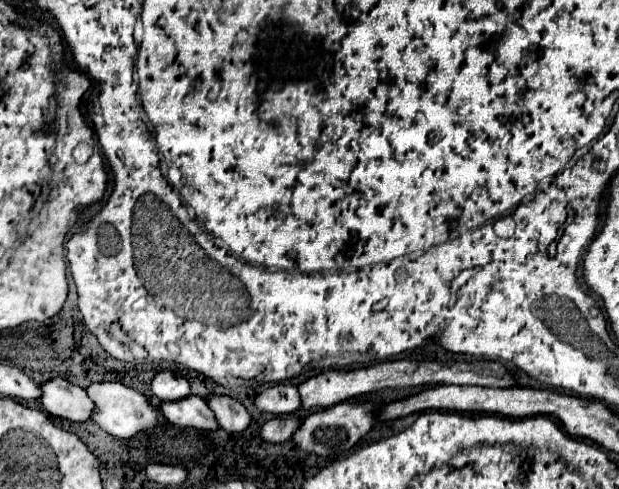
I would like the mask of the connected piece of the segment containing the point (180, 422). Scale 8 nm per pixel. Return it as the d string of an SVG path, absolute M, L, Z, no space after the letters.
M189 396L189 398L183 398L181 402L161 404L161 410L163 410L165 418L175 426L195 428L195 430L203 430L203 432L219 430L213 410L199 396Z

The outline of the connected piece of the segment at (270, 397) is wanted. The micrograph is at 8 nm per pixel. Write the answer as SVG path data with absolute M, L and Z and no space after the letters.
M275 384L255 398L255 406L269 414L291 414L301 408L301 396L291 384Z

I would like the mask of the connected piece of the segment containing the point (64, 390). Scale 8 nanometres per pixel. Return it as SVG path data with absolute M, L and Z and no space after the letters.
M55 378L55 380L49 380L47 384L41 384L41 390L43 390L43 396L39 398L39 404L51 416L67 418L71 422L91 420L95 406L83 388L73 386L63 378Z

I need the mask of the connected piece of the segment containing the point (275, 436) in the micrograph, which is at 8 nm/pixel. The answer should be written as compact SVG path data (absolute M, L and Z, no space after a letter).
M273 418L261 426L261 436L273 444L287 442L293 438L293 434L297 432L299 426L301 426L301 422L295 418Z

